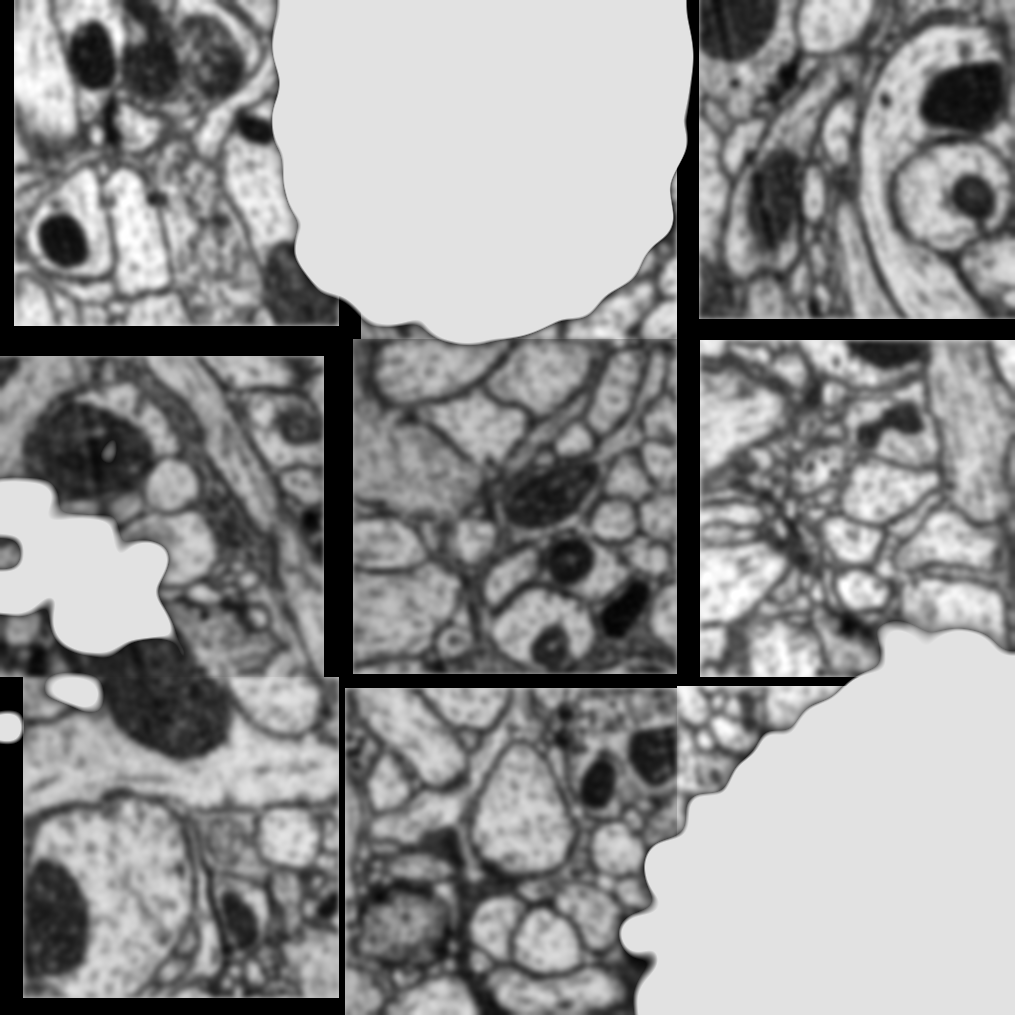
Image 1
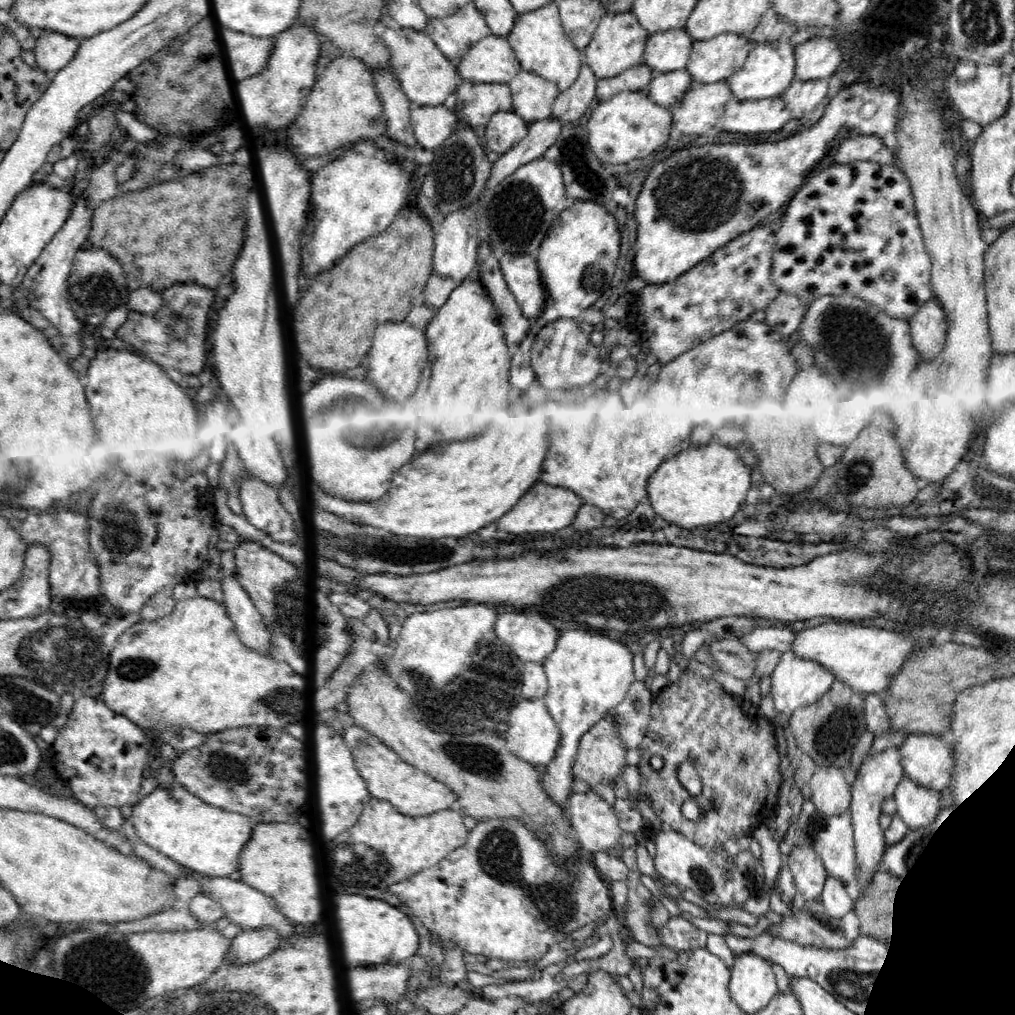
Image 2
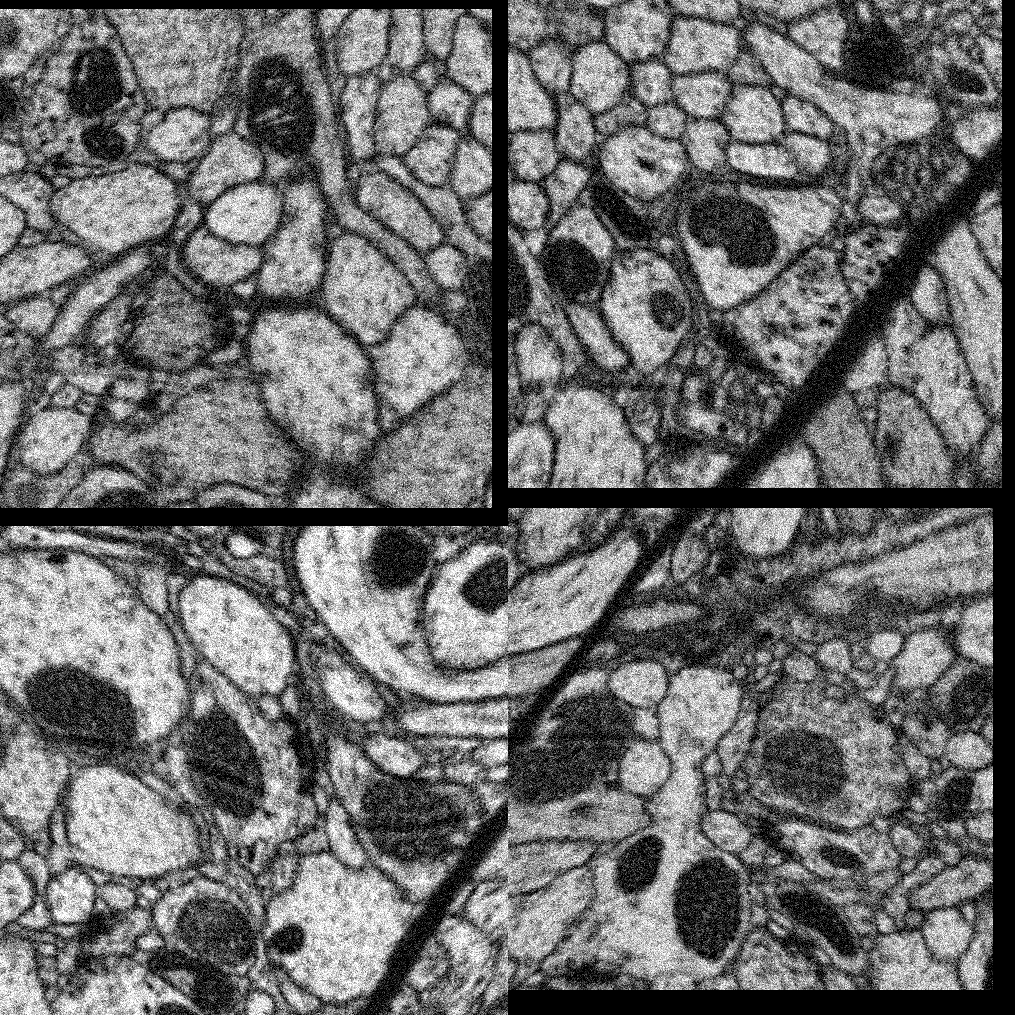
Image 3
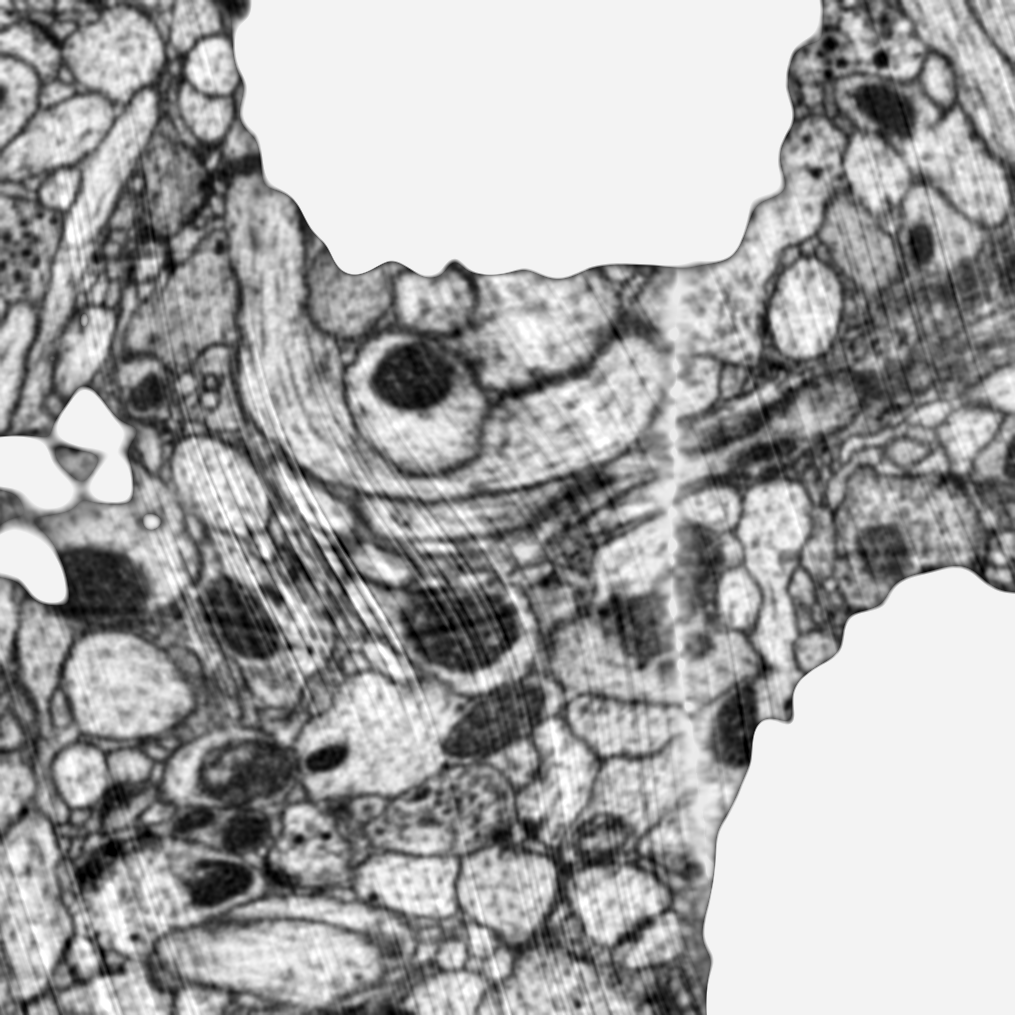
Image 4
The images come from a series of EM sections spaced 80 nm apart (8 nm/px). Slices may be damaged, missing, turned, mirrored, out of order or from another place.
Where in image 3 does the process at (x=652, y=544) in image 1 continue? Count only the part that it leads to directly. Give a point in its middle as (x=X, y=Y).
(x=561, y=189)

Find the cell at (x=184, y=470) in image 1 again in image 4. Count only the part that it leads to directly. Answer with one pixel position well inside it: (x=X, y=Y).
(x=718, y=508)

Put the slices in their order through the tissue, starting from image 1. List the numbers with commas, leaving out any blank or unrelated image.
1, 3, 4, 2

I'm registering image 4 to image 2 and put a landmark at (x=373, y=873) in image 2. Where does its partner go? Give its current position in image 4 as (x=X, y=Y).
(x=614, y=844)

